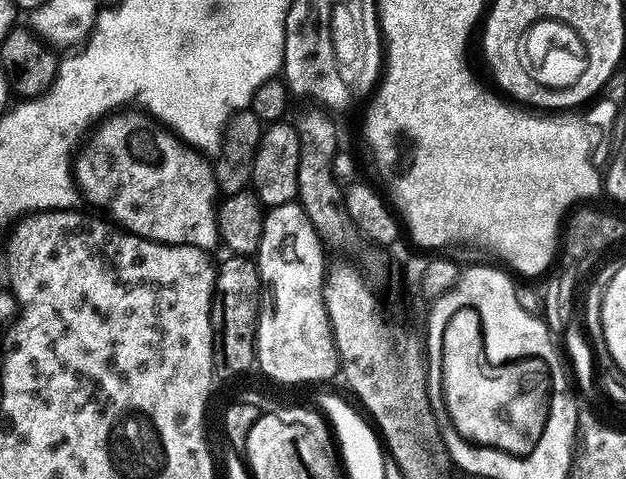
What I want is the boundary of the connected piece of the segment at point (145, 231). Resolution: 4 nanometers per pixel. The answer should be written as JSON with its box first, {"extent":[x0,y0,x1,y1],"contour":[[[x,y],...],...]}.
{"extent":[74,109,220,249],"contour":[[[120,109],[109,114],[87,136],[88,144],[86,139],[74,159],[77,188],[85,200],[89,199],[94,206],[101,207],[105,216],[111,217],[123,230],[133,235],[153,239],[155,243],[177,243],[212,249],[212,246],[220,243],[220,230],[216,224],[218,192],[213,164],[209,160],[207,163],[204,160],[207,158],[196,147],[171,130],[152,131],[153,120],[139,110],[132,110],[136,109]]]}

